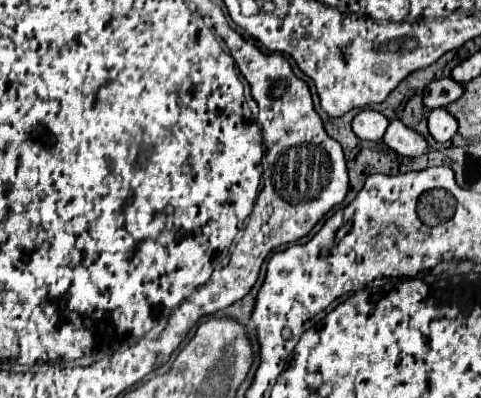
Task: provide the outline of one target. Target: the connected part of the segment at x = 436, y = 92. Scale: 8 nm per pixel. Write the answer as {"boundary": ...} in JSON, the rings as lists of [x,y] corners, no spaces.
{"boundary":[[[452,77],[438,79],[438,81],[430,83],[430,87],[426,89],[424,103],[426,103],[428,109],[446,107],[446,105],[454,103],[456,99],[460,99],[462,93],[464,93],[464,85],[462,83],[456,83]]]}

